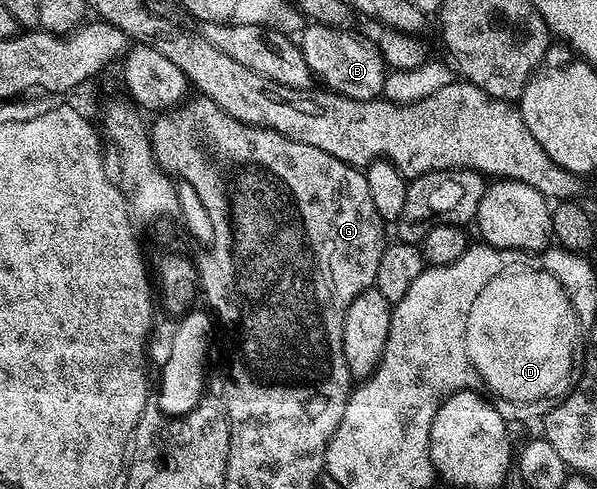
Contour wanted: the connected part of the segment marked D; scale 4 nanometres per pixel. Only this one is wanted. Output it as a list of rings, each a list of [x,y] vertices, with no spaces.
[[[507,269],[503,272],[499,277],[491,277],[491,281],[487,281],[487,285],[483,285],[483,290],[479,293],[479,297],[475,297],[475,302],[471,304],[471,313],[467,313],[467,329],[465,330],[465,352],[467,353],[467,357],[471,361],[471,365],[476,369],[478,375],[481,377],[482,384],[486,388],[490,387],[491,390],[494,391],[495,394],[498,395],[499,398],[502,399],[505,403],[510,403],[513,407],[522,407],[525,411],[538,411],[538,413],[544,413],[552,409],[552,407],[557,406],[558,403],[561,402],[562,399],[568,395],[568,391],[565,390],[567,387],[570,391],[573,390],[572,387],[569,386],[570,381],[575,379],[575,367],[573,371],[573,354],[577,351],[577,339],[579,340],[579,332],[577,330],[577,318],[575,317],[575,309],[571,305],[571,301],[567,297],[567,293],[563,289],[563,285],[559,285],[559,281],[554,277],[551,273],[547,273],[546,271],[542,271],[540,269],[534,269],[534,271],[517,271],[518,269]]]

